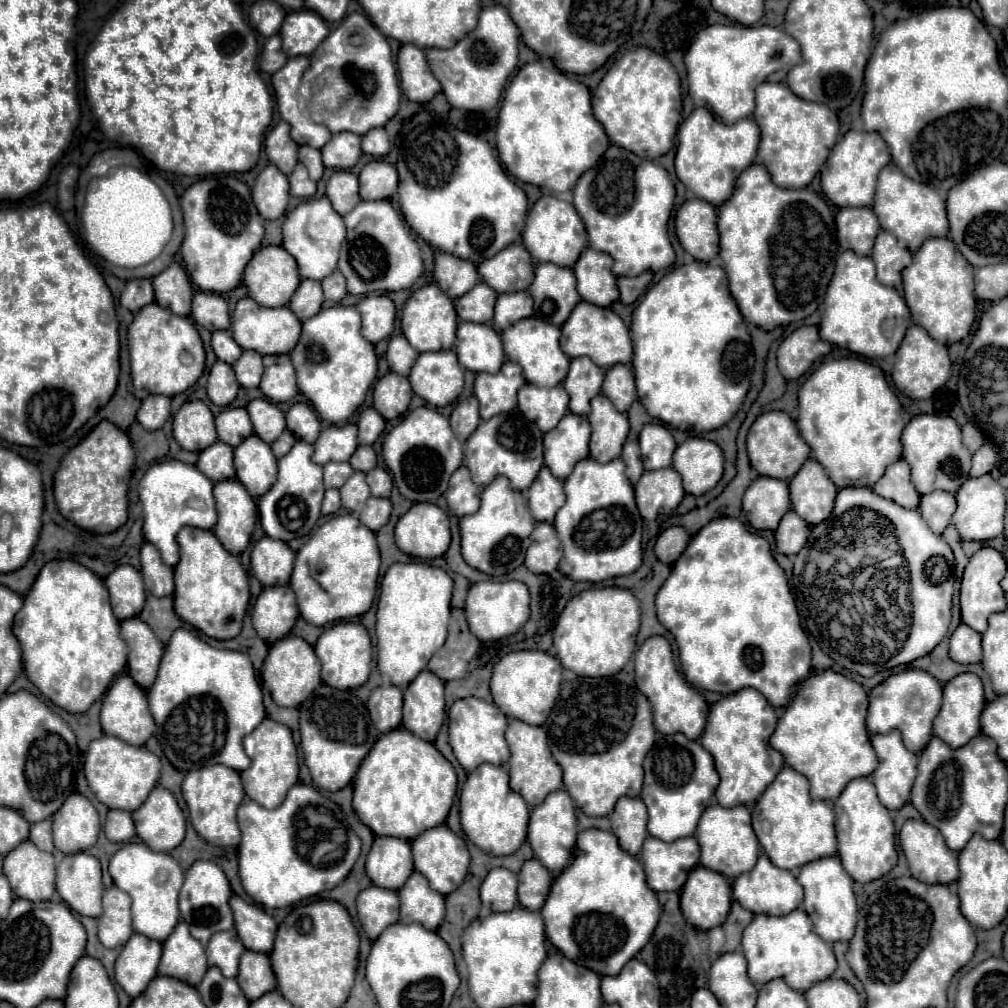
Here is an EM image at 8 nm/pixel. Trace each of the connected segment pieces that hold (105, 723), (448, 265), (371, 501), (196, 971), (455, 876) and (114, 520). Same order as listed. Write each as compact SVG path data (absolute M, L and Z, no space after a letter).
M129 675L117 677L111 689L105 693L101 707L101 727L107 735L119 737L131 745L145 745L147 739L153 735L155 721L147 705L147 693L139 685L135 685L135 681Z
M437 253L435 257L435 269L433 275L437 279L437 285L451 297L463 297L465 293L469 293L477 281L479 281L479 273L477 267L471 261L459 259L455 255L449 253Z
M369 497L367 505L359 513L359 521L363 521L365 527L371 531L379 531L391 515L391 501L389 499L379 499L379 497Z
M179 921L171 937L163 943L163 957L159 963L159 975L175 977L189 985L199 985L207 971L205 949L191 937L187 923Z
M439 825L421 833L417 839L411 841L411 847L413 847L415 871L423 873L435 891L449 895L465 881L467 867L469 867L469 851L465 841L459 839L447 825Z
M101 421L61 461L61 469L55 475L55 499L61 515L93 533L113 533L127 521L127 492L135 451L128 435L109 421Z

